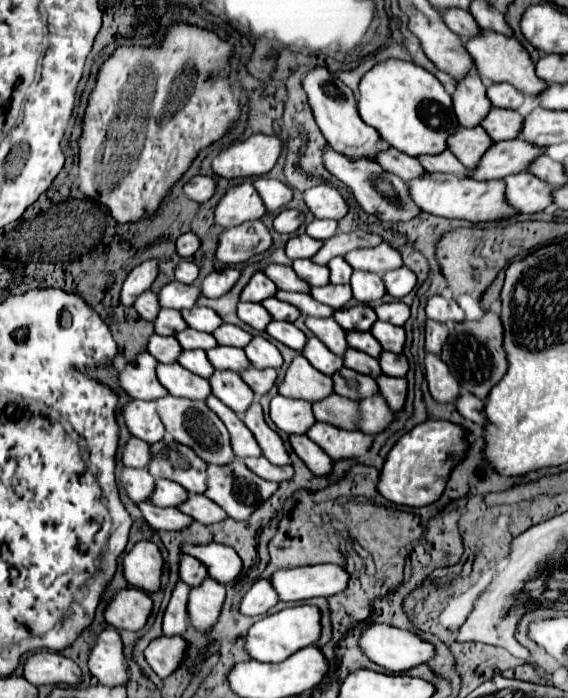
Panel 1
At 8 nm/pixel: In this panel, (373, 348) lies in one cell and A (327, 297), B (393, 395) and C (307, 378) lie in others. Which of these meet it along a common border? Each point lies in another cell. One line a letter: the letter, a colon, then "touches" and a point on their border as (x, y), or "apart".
A: apart
B: apart
C: apart

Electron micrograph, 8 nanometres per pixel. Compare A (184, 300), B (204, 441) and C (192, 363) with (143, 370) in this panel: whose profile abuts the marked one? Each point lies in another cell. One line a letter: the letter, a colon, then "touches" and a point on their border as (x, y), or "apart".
A: apart
B: touches (161, 396)
C: apart

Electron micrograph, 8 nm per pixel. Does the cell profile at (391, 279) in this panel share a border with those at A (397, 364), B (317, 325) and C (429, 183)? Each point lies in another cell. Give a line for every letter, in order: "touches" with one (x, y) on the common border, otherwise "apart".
A: apart
B: apart
C: apart

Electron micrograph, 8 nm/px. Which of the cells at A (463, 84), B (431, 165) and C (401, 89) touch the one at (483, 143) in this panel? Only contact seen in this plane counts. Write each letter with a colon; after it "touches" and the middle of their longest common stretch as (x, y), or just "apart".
A: touches (469, 127)
B: touches (457, 158)
C: touches (450, 135)

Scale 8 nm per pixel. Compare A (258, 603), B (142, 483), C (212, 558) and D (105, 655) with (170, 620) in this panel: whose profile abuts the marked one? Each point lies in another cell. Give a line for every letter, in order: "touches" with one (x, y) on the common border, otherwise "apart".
A: apart
B: apart
C: apart
D: apart

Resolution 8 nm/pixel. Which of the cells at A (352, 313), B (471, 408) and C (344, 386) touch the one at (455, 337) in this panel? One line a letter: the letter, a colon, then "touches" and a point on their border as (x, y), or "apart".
A: apart
B: touches (473, 394)
C: apart

